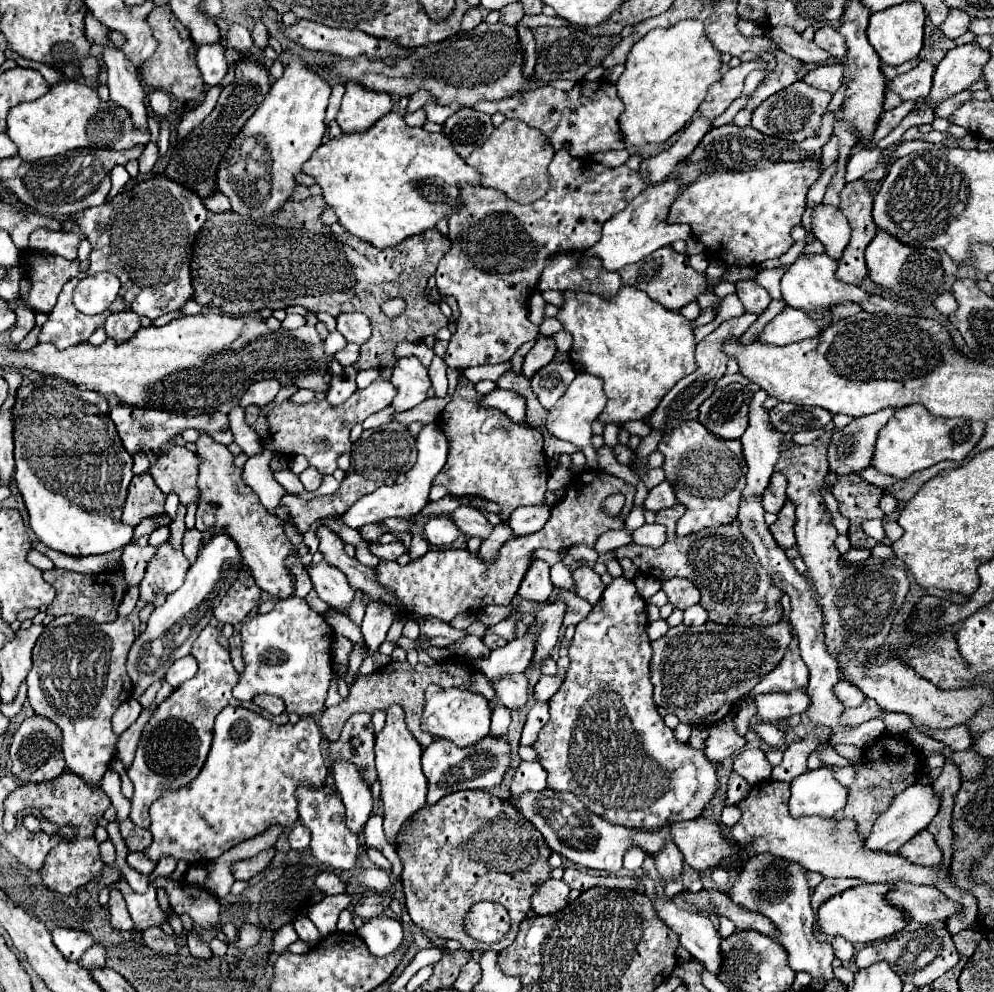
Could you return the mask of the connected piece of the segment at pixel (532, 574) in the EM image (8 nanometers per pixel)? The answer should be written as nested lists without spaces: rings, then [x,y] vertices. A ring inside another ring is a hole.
[[[533,560],[517,590],[519,598],[533,600],[533,602],[545,602],[549,594],[553,592],[553,584],[549,580],[549,568],[551,566],[545,560]]]

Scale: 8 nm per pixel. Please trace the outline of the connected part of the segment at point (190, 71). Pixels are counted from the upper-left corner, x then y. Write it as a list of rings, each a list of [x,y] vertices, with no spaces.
[[[155,6],[151,12],[151,30],[155,40],[159,42],[155,54],[151,56],[151,62],[147,66],[141,66],[141,76],[149,86],[155,86],[157,90],[169,92],[177,102],[187,104],[191,100],[203,102],[205,100],[205,82],[201,78],[201,72],[195,62],[197,46],[191,42],[189,32],[181,22],[171,14],[171,8],[165,6]]]

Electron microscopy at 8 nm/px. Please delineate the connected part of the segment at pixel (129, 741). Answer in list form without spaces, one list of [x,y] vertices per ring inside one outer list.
[[[143,708],[139,720],[135,724],[129,726],[129,730],[125,730],[119,738],[119,744],[117,744],[117,758],[121,758],[121,762],[125,764],[125,768],[131,766],[133,762],[133,756],[135,756],[135,750],[137,750],[137,744],[139,744],[139,738],[141,738],[141,732],[143,728],[147,726],[147,722],[151,720],[155,708]]]

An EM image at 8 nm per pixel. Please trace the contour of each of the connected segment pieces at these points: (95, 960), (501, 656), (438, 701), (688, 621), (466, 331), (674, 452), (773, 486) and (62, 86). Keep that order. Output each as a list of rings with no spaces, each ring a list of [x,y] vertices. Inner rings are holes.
[[[93,944],[79,962],[81,962],[81,966],[87,968],[87,970],[105,966],[105,950],[103,950],[103,946],[101,946],[101,944]]]
[[[527,634],[521,638],[515,638],[511,642],[507,642],[503,648],[497,648],[491,652],[491,656],[485,659],[469,658],[462,656],[469,666],[481,670],[487,680],[499,680],[501,676],[507,674],[517,674],[517,672],[525,672],[525,666],[529,666],[531,658],[533,658],[533,642],[535,636]]]
[[[437,684],[425,690],[425,712],[421,718],[421,728],[433,734],[435,738],[445,738],[459,748],[467,748],[489,736],[489,724],[491,724],[491,706],[481,694],[461,688],[445,690]]]
[[[699,604],[685,610],[685,618],[683,618],[685,626],[699,626],[699,624],[705,624],[705,622],[707,622],[707,612]]]
[[[559,150],[549,164],[551,190],[541,200],[519,206],[509,200],[503,192],[485,186],[461,186],[461,206],[459,212],[449,216],[449,240],[451,250],[439,262],[435,272],[439,296],[453,296],[459,306],[457,332],[449,340],[445,354],[445,364],[451,368],[471,368],[507,362],[517,352],[517,348],[529,340],[537,340],[539,328],[529,322],[529,296],[537,292],[541,272],[549,258],[555,254],[581,252],[593,246],[601,238],[601,226],[613,218],[617,212],[625,210],[633,198],[637,198],[645,184],[639,172],[627,168],[625,164],[617,168],[607,168],[591,158],[579,160],[569,156],[569,152]]]
[[[687,420],[663,436],[657,450],[665,456],[663,470],[667,480],[675,486],[677,500],[687,506],[685,516],[677,522],[677,536],[687,536],[707,526],[729,524],[737,518],[747,472],[739,440],[721,440],[697,420]]]
[[[775,472],[775,474],[771,476],[769,488],[763,492],[763,508],[765,508],[767,512],[777,514],[777,512],[783,508],[783,504],[785,504],[785,500],[787,500],[785,488],[787,488],[785,476],[783,476],[781,472]]]
[[[61,80],[41,100],[17,104],[7,116],[7,134],[17,144],[19,156],[27,162],[57,156],[75,148],[125,150],[149,142],[149,130],[135,130],[129,114],[117,104],[101,102],[97,90],[75,80]]]

